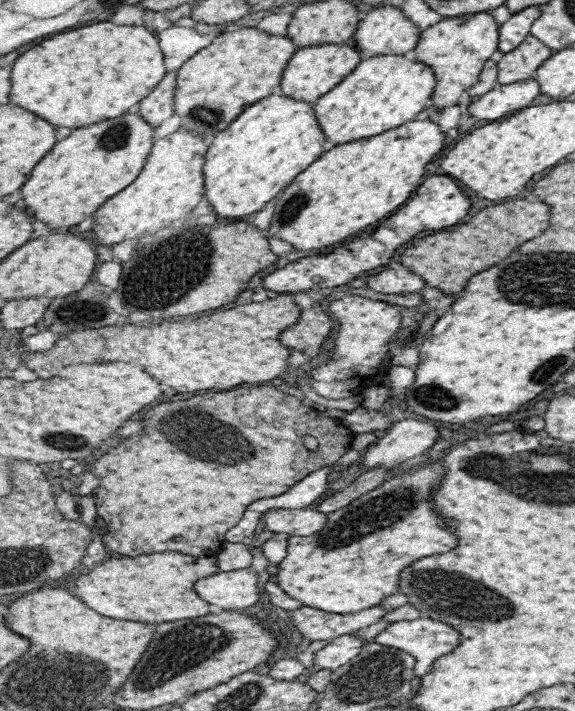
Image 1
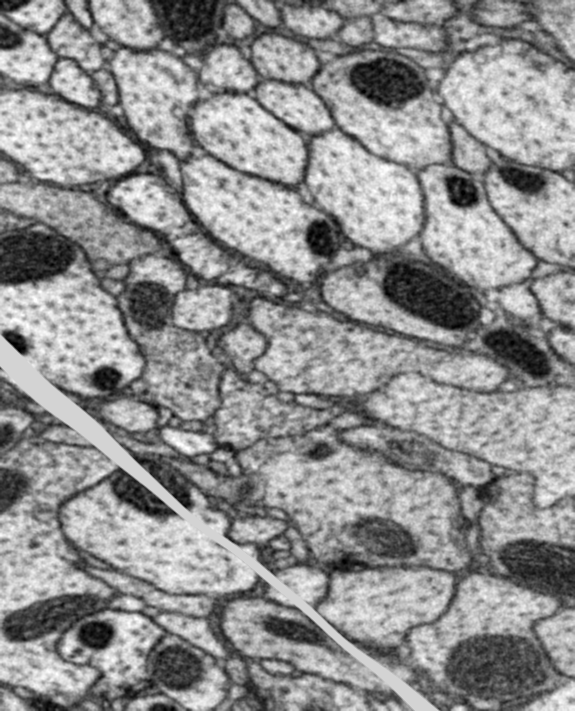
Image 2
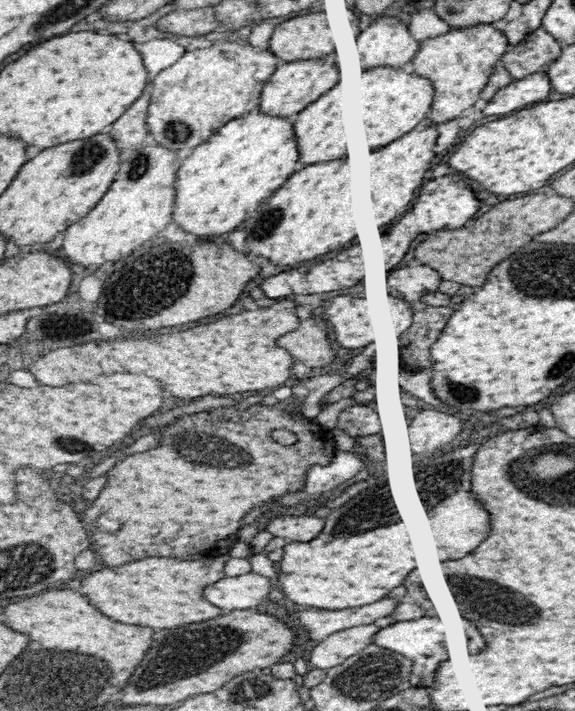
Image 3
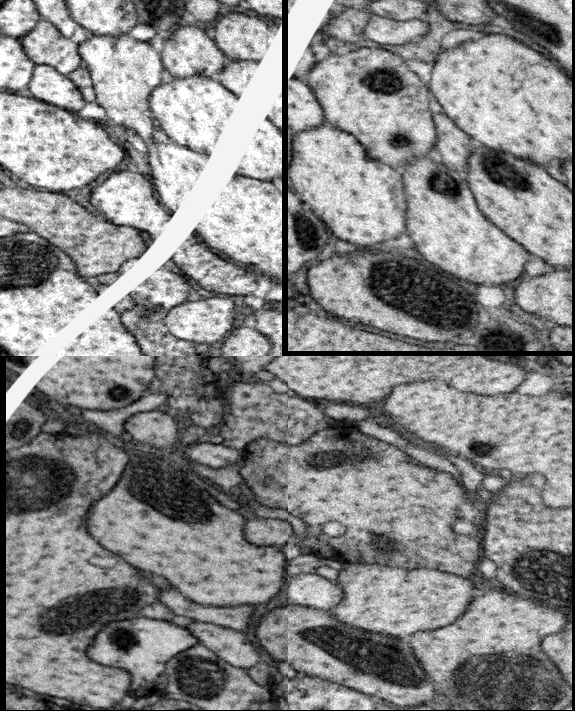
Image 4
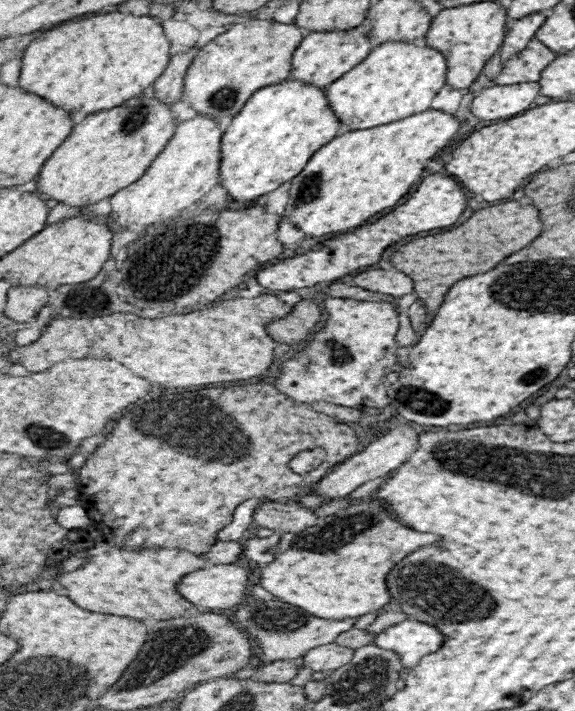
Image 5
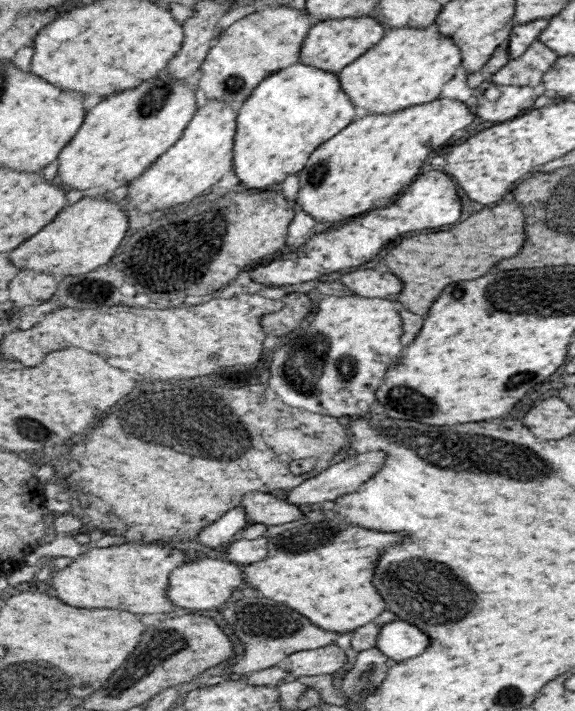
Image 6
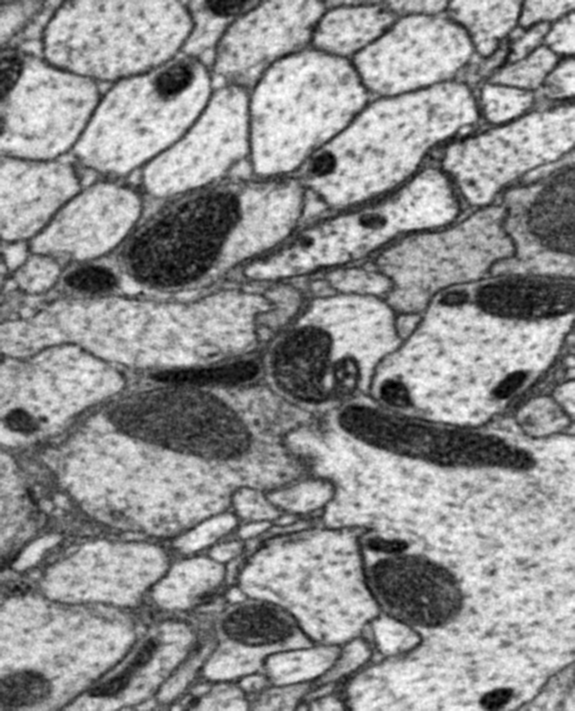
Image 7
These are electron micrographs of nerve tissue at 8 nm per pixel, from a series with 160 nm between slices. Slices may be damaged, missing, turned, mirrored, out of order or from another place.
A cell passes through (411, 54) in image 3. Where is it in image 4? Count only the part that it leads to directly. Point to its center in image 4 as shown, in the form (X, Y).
(188, 51)

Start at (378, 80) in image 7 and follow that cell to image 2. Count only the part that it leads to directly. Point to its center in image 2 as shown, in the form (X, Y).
(233, 128)

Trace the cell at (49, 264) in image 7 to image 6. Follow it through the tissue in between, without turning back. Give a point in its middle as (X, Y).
(30, 289)

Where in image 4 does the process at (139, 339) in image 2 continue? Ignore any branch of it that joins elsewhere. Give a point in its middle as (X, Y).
(180, 371)

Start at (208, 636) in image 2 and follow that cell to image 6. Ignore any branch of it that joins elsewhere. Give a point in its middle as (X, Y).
(328, 661)

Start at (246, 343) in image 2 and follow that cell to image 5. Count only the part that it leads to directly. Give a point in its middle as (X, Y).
(292, 330)

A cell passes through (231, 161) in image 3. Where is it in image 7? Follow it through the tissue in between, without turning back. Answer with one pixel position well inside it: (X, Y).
(306, 100)

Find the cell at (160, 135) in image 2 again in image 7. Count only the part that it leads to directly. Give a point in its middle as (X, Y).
(492, 10)

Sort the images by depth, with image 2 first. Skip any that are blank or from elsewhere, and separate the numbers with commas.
2, 4, 3, 1, 5, 6, 7

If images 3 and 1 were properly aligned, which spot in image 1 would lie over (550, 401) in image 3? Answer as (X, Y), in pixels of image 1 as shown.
(541, 403)

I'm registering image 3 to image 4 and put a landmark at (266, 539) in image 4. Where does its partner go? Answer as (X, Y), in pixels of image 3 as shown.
(310, 538)

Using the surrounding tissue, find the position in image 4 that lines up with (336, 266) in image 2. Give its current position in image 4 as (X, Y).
(327, 273)

